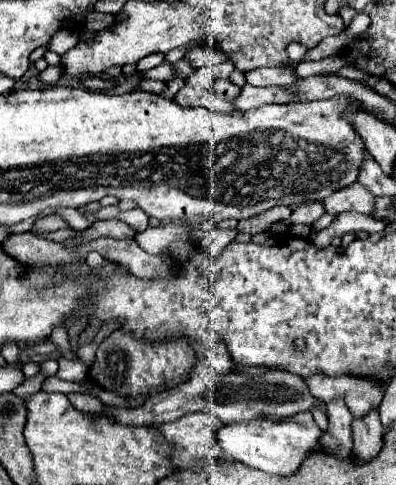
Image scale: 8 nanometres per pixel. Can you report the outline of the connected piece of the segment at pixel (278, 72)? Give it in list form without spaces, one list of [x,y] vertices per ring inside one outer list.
[[[260,67],[246,71],[246,83],[256,85],[256,87],[268,87],[268,85],[290,85],[298,77],[294,75],[294,69],[288,67]]]

